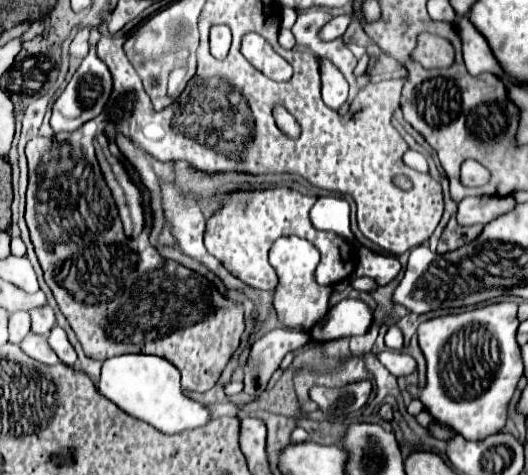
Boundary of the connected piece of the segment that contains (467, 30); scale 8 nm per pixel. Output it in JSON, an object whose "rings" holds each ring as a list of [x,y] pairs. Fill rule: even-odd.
{"rings":[[[461,17],[457,23],[457,31],[459,37],[463,41],[463,61],[467,65],[467,71],[471,75],[477,73],[495,73],[495,75],[505,75],[497,63],[497,59],[493,57],[485,37],[475,29],[475,25],[471,25],[469,17]]]}

